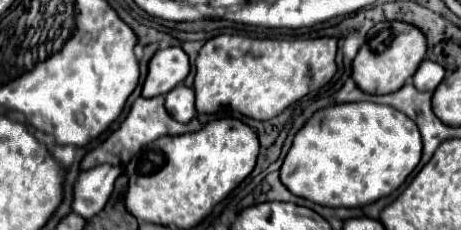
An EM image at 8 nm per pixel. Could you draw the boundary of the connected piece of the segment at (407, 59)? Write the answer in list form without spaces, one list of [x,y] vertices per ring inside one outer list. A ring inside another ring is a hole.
[[[380,22],[370,34],[370,40],[362,44],[352,62],[352,78],[358,88],[368,94],[390,94],[402,88],[406,80],[414,76],[426,54],[424,34],[406,22]]]

